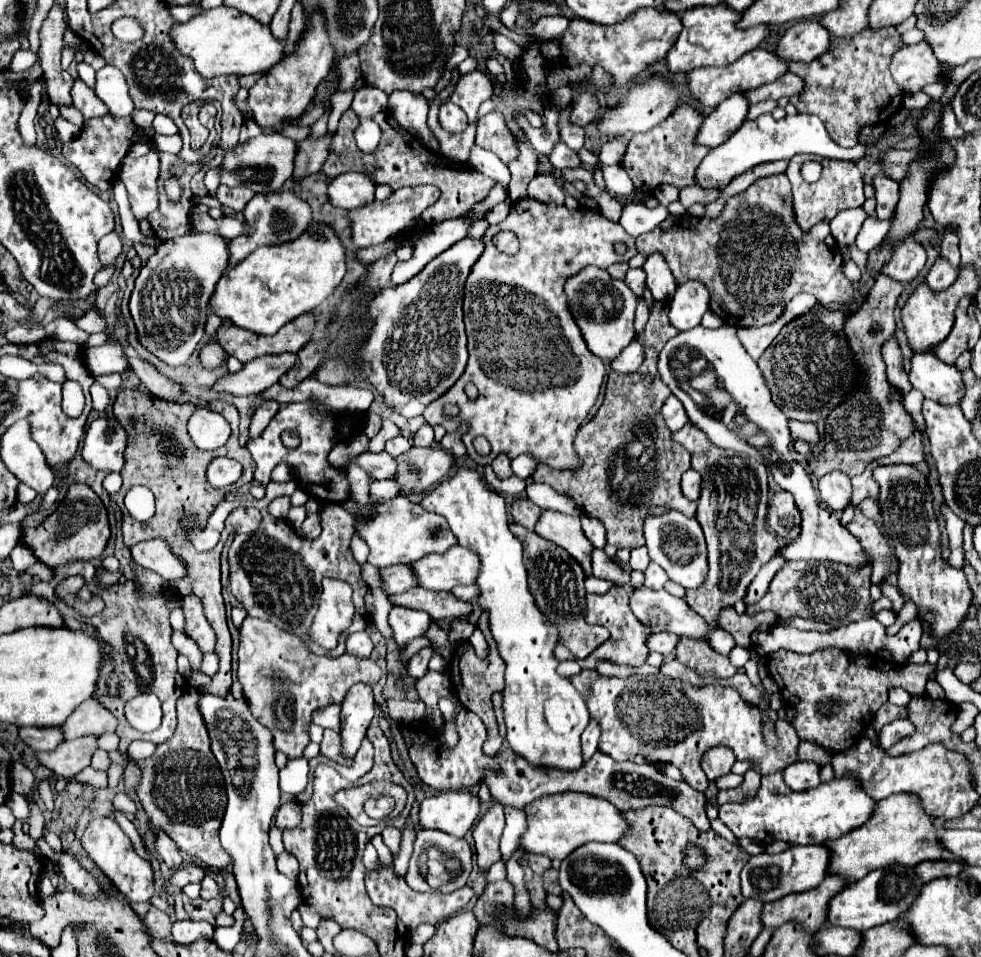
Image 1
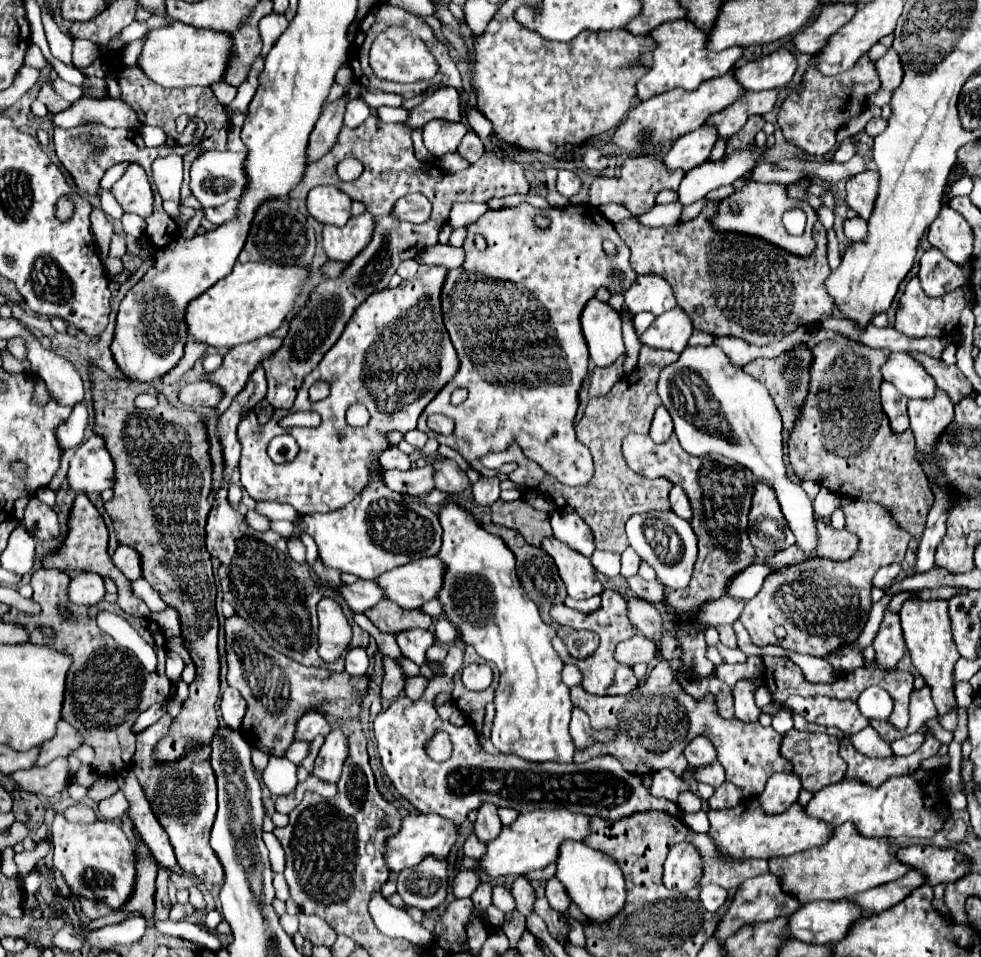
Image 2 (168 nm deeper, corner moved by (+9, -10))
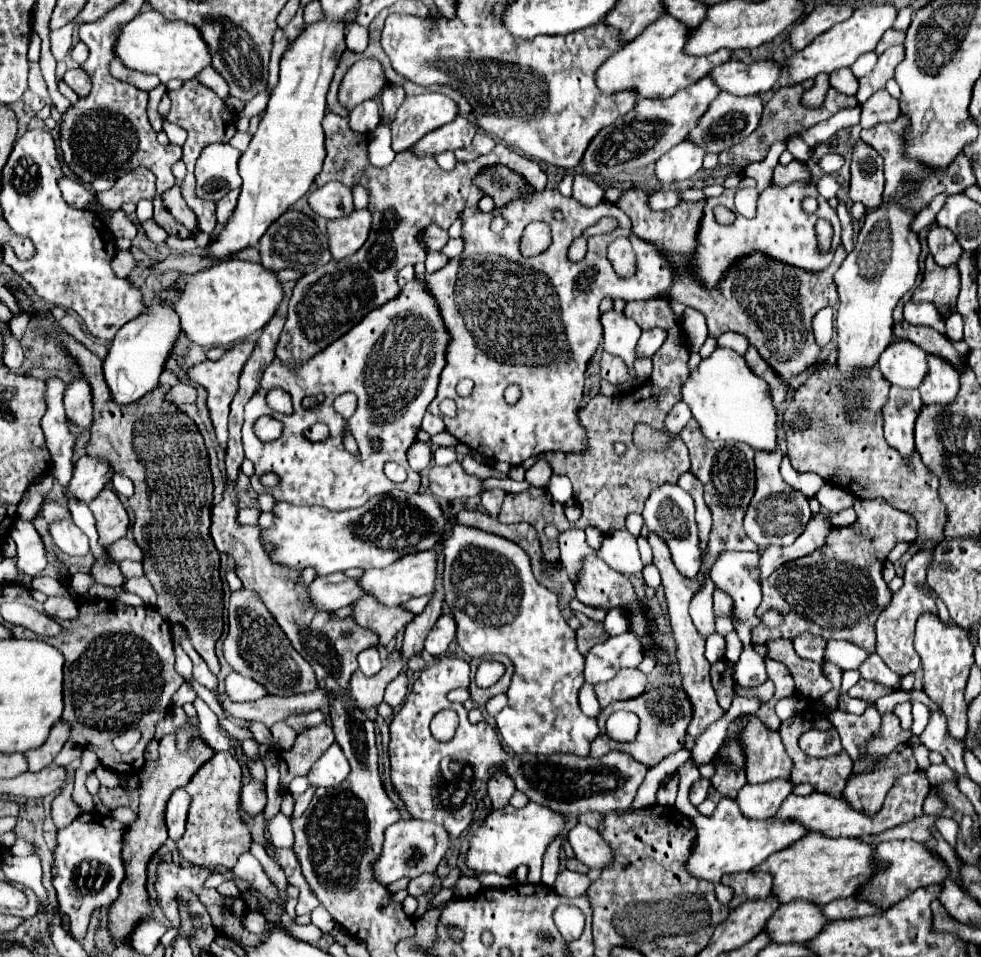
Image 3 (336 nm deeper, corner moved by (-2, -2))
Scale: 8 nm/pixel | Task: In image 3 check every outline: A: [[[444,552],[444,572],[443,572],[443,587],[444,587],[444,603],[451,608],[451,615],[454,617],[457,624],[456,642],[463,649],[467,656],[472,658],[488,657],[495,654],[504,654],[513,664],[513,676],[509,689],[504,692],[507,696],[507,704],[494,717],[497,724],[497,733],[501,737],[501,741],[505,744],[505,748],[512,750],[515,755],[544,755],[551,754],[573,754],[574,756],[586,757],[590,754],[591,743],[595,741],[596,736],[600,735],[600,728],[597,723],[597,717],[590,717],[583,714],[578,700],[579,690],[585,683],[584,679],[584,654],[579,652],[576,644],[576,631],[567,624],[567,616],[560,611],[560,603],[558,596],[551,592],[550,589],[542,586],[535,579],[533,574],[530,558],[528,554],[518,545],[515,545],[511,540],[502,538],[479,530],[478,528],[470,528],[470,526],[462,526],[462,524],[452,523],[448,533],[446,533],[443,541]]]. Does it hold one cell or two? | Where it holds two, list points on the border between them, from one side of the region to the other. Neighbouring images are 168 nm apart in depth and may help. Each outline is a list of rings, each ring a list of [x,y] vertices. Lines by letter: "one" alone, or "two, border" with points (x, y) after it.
A: one

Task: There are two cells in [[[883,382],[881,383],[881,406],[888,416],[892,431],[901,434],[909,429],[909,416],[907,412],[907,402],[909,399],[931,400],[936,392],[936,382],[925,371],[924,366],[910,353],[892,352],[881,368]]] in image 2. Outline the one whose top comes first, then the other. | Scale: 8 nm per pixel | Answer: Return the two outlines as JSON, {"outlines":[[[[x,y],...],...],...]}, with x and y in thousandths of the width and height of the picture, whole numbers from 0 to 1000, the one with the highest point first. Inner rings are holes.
{"outlines":[[[[928,369],[906,370],[898,392],[926,417],[949,418],[955,406],[953,397]]],[[[904,398],[898,400],[898,424],[902,435],[905,435],[909,450],[913,454],[918,454],[927,448],[925,420],[927,417],[908,400]]]]}

